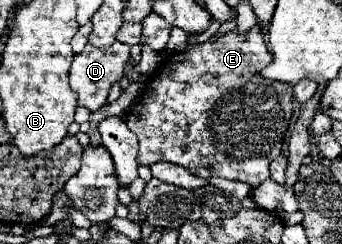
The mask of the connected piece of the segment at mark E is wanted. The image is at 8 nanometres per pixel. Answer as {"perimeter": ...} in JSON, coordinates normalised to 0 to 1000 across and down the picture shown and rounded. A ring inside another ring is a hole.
{"perimeter":[[[757,115],[722,139],[675,131],[640,164],[611,164],[488,230],[371,475],[371,516],[406,574],[401,664],[418,680],[471,656],[506,664],[588,730],[640,721],[722,746],[740,770],[775,746],[787,730],[787,672],[822,631],[833,541],[857,475],[857,352],[769,320],[763,287],[781,262],[792,262],[792,221],[775,180],[775,139]]]}

